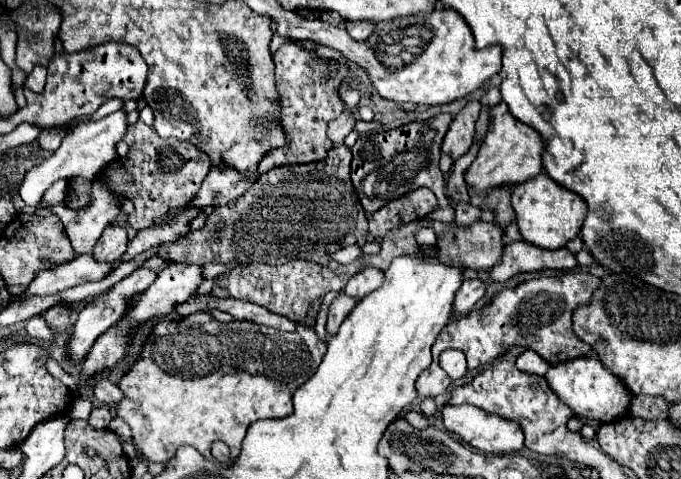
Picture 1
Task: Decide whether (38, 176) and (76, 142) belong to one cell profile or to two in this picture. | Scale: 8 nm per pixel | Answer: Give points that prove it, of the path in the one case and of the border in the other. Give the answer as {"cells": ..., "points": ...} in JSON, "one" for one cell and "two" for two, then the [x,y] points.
{"cells":"one","points":[[62,153]]}

